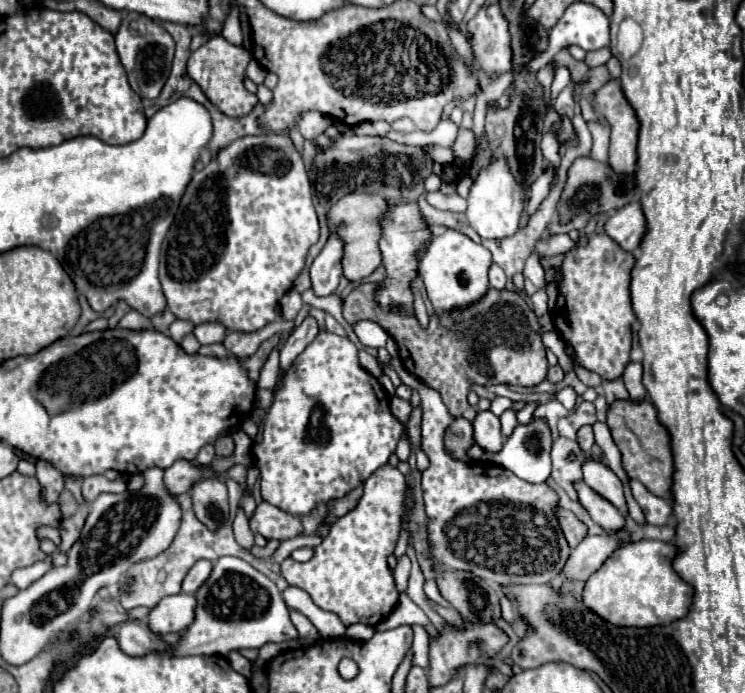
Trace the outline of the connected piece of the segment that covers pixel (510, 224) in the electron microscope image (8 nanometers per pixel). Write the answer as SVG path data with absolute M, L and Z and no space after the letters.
M500 156L500 158L492 160L486 168L482 168L478 172L478 176L472 180L466 218L468 218L470 226L482 238L506 238L506 236L516 234L516 230L520 226L520 214L524 210L524 204L526 204L524 190L512 176L508 160L504 156Z

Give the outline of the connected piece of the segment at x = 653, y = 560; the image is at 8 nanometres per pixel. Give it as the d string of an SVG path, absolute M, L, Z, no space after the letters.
M638 540L612 554L604 566L592 574L584 588L584 606L612 622L614 626L666 626L688 614L694 588L672 568L678 548L672 542Z

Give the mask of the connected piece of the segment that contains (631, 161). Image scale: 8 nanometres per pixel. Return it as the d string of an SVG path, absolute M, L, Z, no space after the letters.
M620 78L606 82L592 100L592 106L610 122L610 160L608 164L618 174L634 174L636 166L636 144L638 144L638 118L634 108L628 104Z

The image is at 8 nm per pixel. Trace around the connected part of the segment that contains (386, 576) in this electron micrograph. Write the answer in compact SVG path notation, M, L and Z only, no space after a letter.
M390 464L380 466L366 482L364 482L364 494L360 496L354 510L338 518L328 536L322 540L320 546L314 548L314 556L308 562L296 562L294 558L286 558L282 562L282 576L292 586L300 586L310 594L314 604L322 610L338 614L338 618L344 622L344 626L350 624L368 624L376 626L382 622L398 604L398 590L394 584L392 570L388 568L388 556L394 552L398 536L400 536L400 516L404 508L404 492L406 492L406 478L400 470L396 470Z

